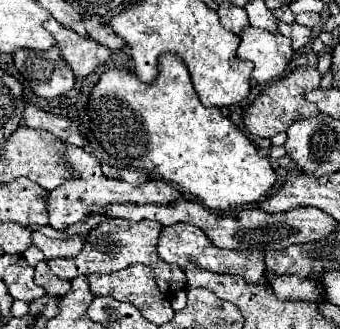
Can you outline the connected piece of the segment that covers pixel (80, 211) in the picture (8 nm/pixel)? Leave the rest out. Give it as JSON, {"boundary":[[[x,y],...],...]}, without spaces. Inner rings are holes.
{"boundary":[[[67,144],[67,162],[69,166],[79,172],[79,178],[73,178],[73,180],[67,180],[63,186],[55,188],[49,192],[47,196],[47,202],[49,202],[49,226],[51,228],[57,228],[57,230],[63,230],[67,228],[69,224],[75,224],[79,220],[83,220],[89,212],[95,212],[95,208],[103,208],[107,204],[115,204],[115,202],[135,202],[135,204],[171,204],[175,202],[177,198],[181,198],[181,194],[169,186],[167,182],[161,182],[161,180],[149,180],[141,186],[133,186],[133,184],[127,184],[127,182],[121,182],[121,180],[113,180],[113,178],[107,178],[103,172],[101,172],[101,162],[83,152],[81,148],[77,146],[71,146]]]}

